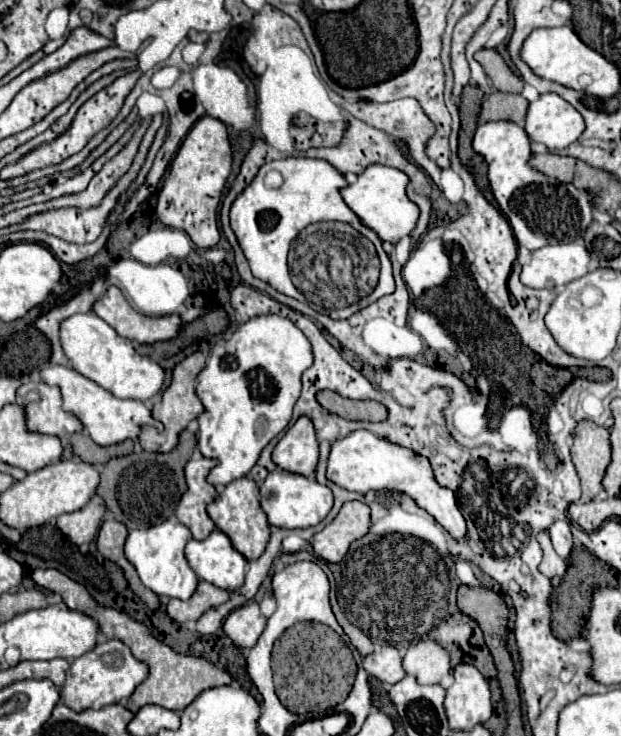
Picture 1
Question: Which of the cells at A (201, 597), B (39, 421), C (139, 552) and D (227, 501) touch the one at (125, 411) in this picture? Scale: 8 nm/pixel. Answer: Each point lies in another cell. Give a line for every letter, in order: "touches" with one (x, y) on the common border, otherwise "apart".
A: apart
B: touches (62, 402)
C: apart
D: apart

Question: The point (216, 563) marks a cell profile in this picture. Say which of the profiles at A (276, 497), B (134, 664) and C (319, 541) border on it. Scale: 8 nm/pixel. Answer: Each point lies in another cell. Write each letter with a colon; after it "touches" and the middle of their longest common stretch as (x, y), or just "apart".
A: apart
B: apart
C: apart

